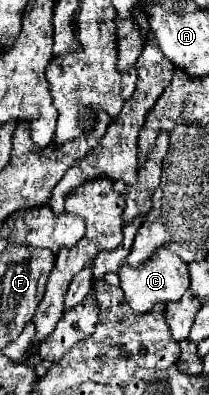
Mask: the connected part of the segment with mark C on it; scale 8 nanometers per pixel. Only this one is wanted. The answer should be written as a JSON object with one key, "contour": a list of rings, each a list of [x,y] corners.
{"contour":[[[158,249],[150,259],[146,259],[138,267],[122,265],[118,271],[118,277],[120,277],[120,287],[126,295],[126,301],[130,303],[132,311],[136,311],[136,313],[146,313],[156,303],[180,301],[184,291],[190,287],[188,265],[176,253],[170,253],[168,249]]]}

